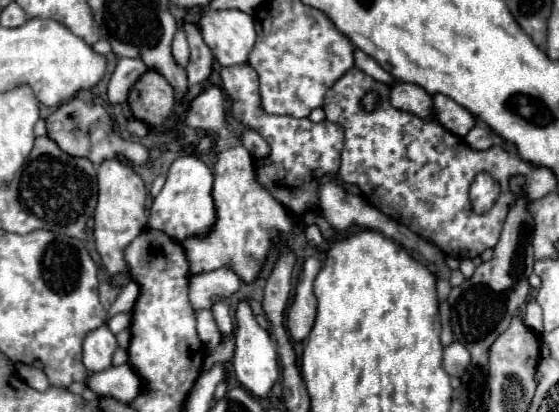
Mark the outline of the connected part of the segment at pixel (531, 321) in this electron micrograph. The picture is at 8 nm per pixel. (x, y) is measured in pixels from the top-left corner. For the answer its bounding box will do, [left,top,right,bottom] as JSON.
[525,301,543,333]

